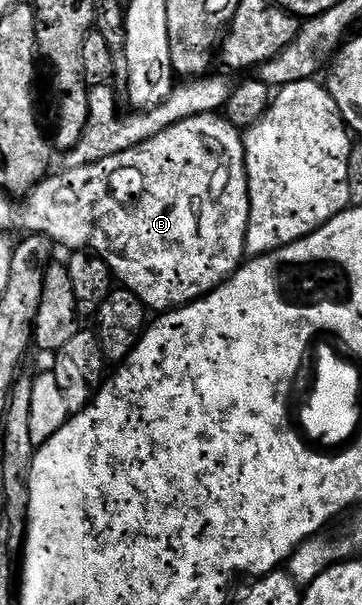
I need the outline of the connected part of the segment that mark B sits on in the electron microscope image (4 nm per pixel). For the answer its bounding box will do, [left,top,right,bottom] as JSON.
[23,113,250,312]

